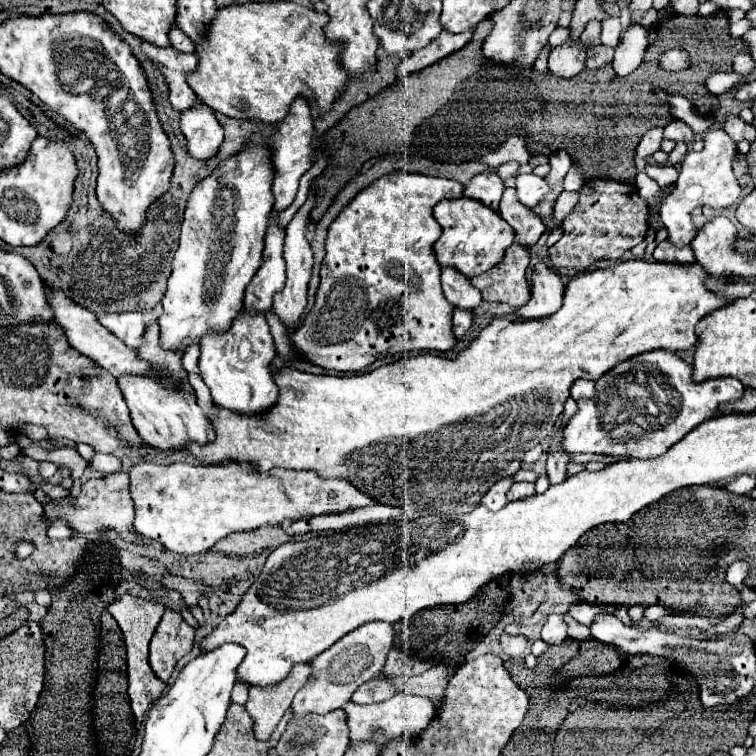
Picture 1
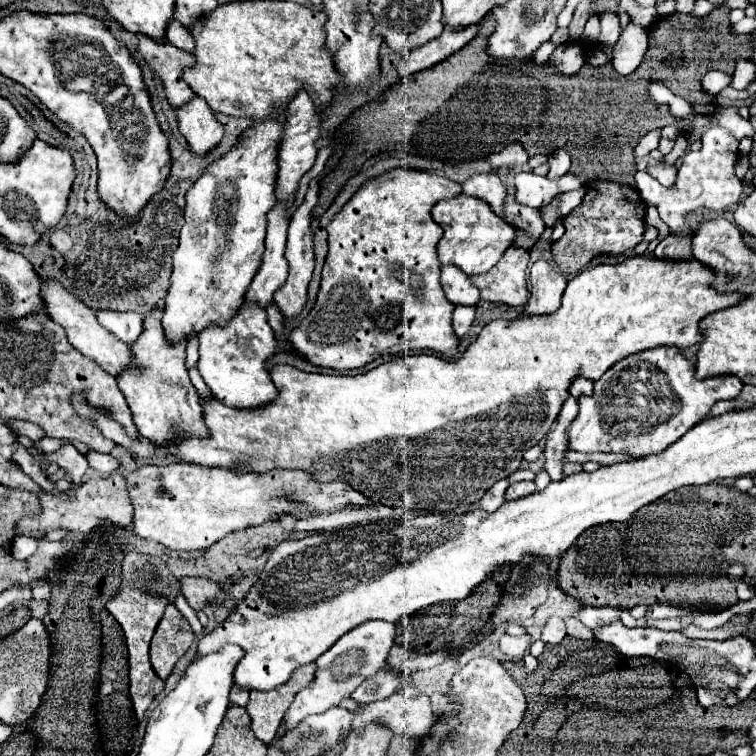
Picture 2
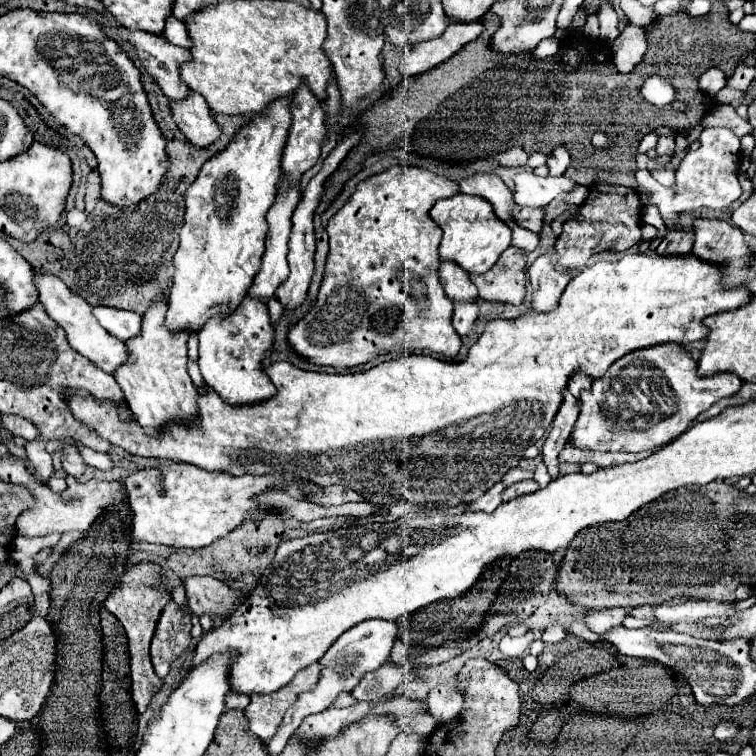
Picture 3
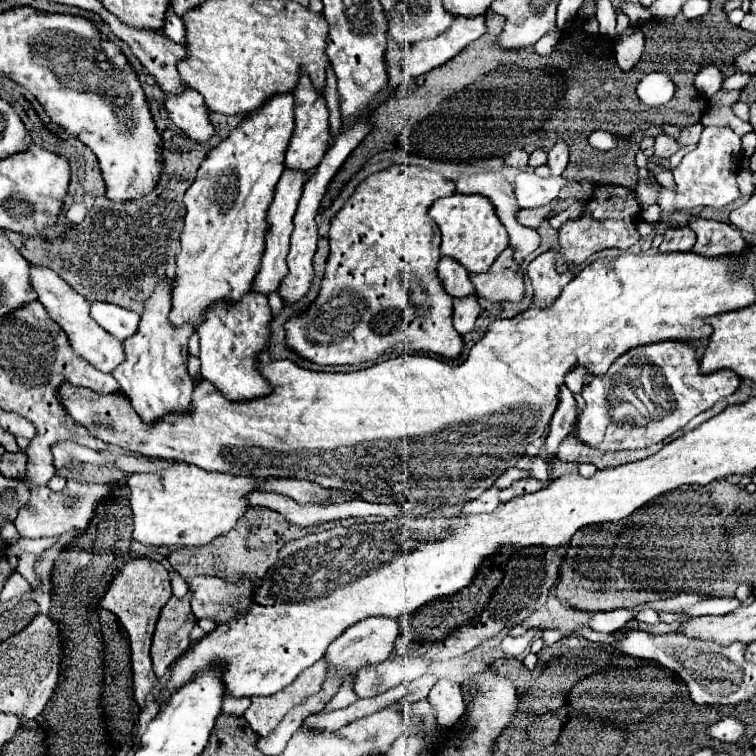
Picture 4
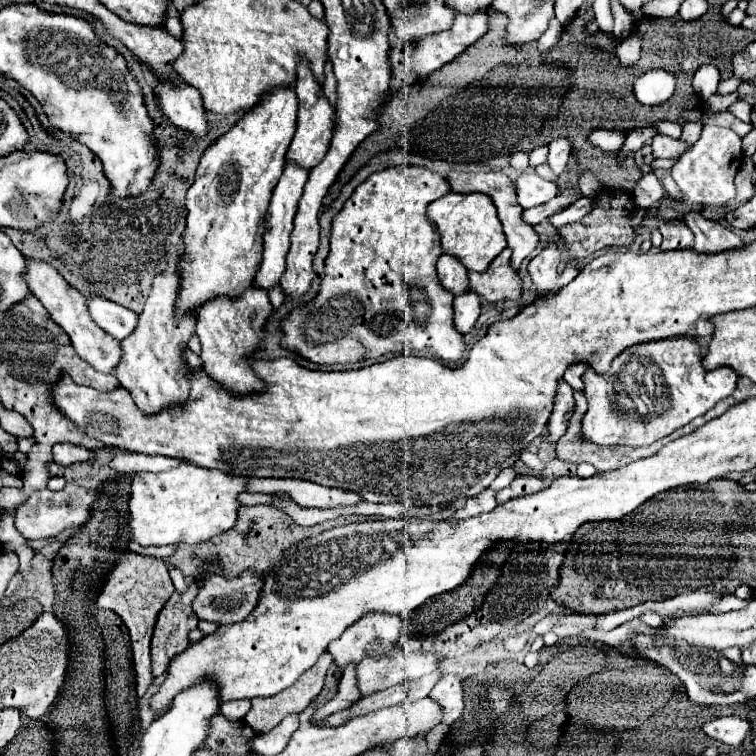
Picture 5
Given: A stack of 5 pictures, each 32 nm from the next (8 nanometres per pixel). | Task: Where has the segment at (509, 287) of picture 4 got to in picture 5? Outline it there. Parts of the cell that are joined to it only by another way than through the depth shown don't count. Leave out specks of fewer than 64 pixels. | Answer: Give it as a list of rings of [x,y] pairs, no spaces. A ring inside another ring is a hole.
[[[502,250],[500,256],[490,262],[484,272],[470,272],[470,290],[486,298],[488,302],[498,302],[502,298],[520,298],[520,278],[510,268],[510,250]]]

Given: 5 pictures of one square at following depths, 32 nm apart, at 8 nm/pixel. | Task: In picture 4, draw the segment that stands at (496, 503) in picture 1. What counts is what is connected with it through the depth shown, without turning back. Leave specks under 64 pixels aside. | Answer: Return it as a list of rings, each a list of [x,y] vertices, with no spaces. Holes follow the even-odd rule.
[[[488,488],[480,498],[466,502],[460,514],[468,516],[468,514],[478,514],[478,512],[492,512],[498,504],[500,504],[498,502],[498,488]]]

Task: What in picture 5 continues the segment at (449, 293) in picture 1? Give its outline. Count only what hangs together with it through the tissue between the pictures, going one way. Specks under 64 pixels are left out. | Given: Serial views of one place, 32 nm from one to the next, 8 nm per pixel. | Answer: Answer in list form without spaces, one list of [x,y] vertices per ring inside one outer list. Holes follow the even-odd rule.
[[[442,254],[436,262],[438,280],[446,290],[450,290],[454,296],[464,294],[468,290],[468,270],[458,262],[458,258],[450,258],[448,254]]]

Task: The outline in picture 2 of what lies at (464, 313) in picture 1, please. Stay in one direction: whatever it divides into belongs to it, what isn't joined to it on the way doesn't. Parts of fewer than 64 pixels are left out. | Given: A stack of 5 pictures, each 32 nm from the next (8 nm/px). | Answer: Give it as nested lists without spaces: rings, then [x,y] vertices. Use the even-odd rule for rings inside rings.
[[[456,306],[454,310],[454,332],[458,338],[462,338],[470,328],[476,318],[476,306]]]

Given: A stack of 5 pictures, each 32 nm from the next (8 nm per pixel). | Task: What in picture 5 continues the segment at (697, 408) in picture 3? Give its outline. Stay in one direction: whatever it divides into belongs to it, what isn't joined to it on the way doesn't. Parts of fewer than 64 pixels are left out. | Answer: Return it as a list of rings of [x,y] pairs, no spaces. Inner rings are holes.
[[[692,336],[666,338],[658,342],[642,342],[638,346],[628,346],[614,362],[606,374],[598,374],[592,366],[586,366],[584,372],[584,394],[588,398],[588,412],[582,420],[584,438],[598,446],[648,446],[674,430],[686,426],[696,416],[708,412],[716,402],[728,398],[734,388],[738,374],[734,368],[714,368],[706,370],[702,364],[702,346]]]

